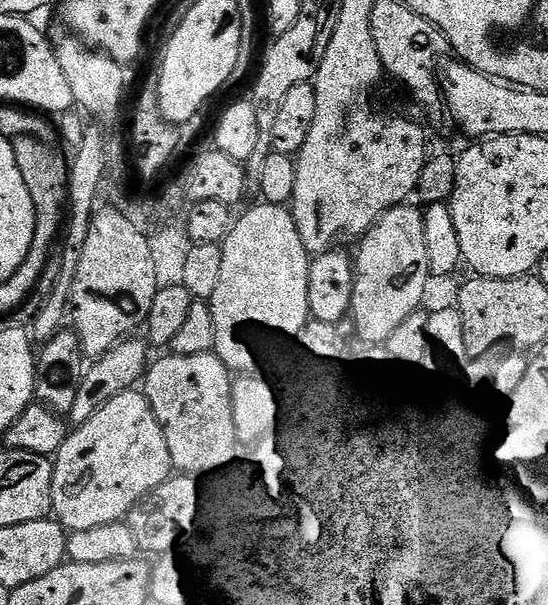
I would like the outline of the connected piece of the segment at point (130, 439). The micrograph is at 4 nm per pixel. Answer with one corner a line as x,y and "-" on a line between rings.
142,386
121,388
115,396
108,398
98,413
87,419
84,427
71,431
63,439
53,465
54,511
57,519
63,520
74,534
104,530
129,521
142,501
154,495
156,489
165,484
176,471
174,459
168,450
168,438
164,438
164,430
160,426
160,418

